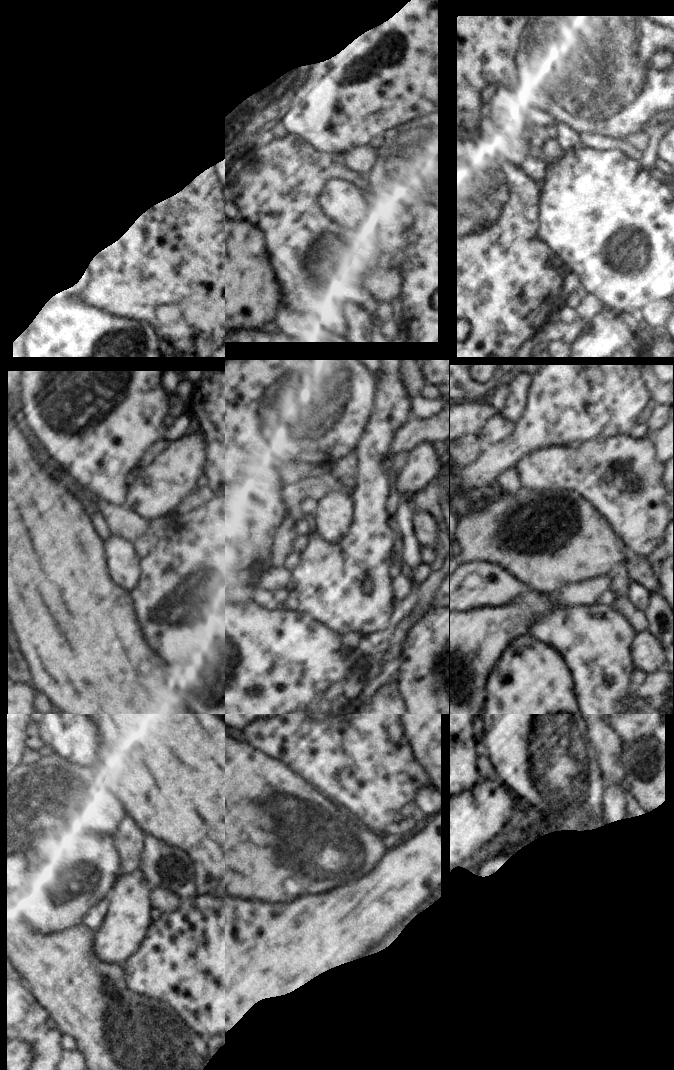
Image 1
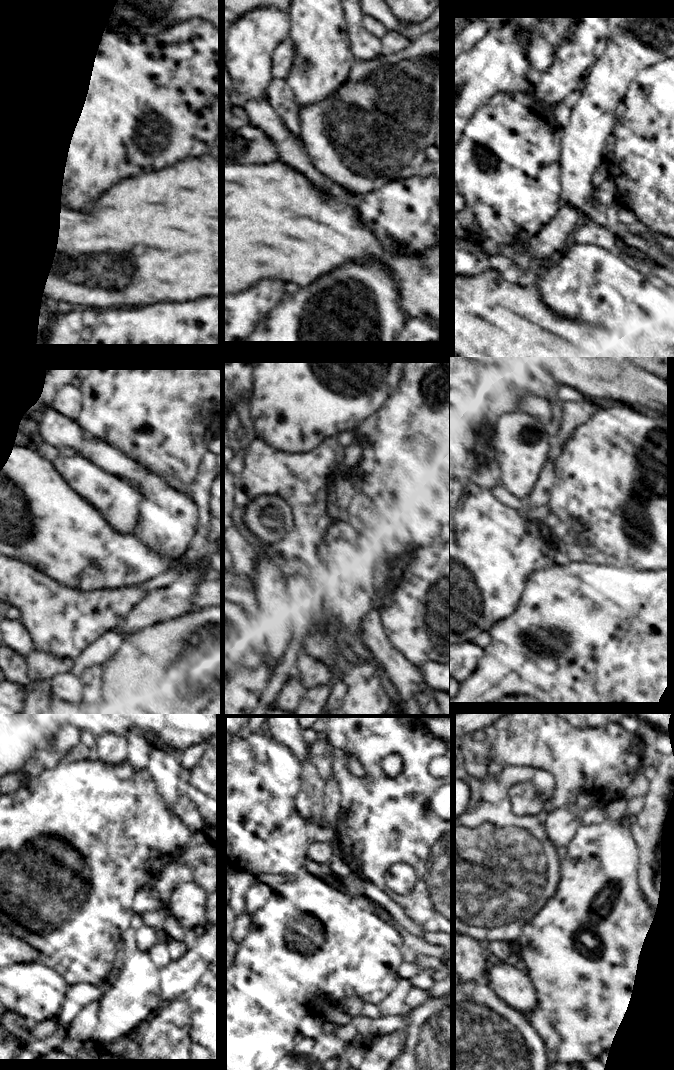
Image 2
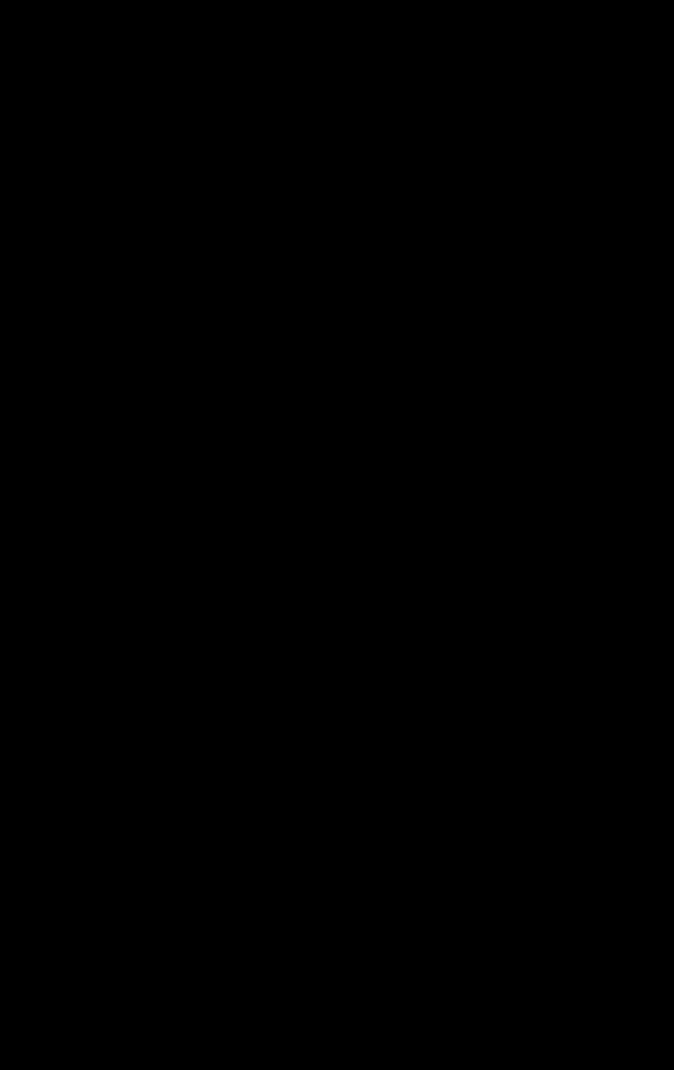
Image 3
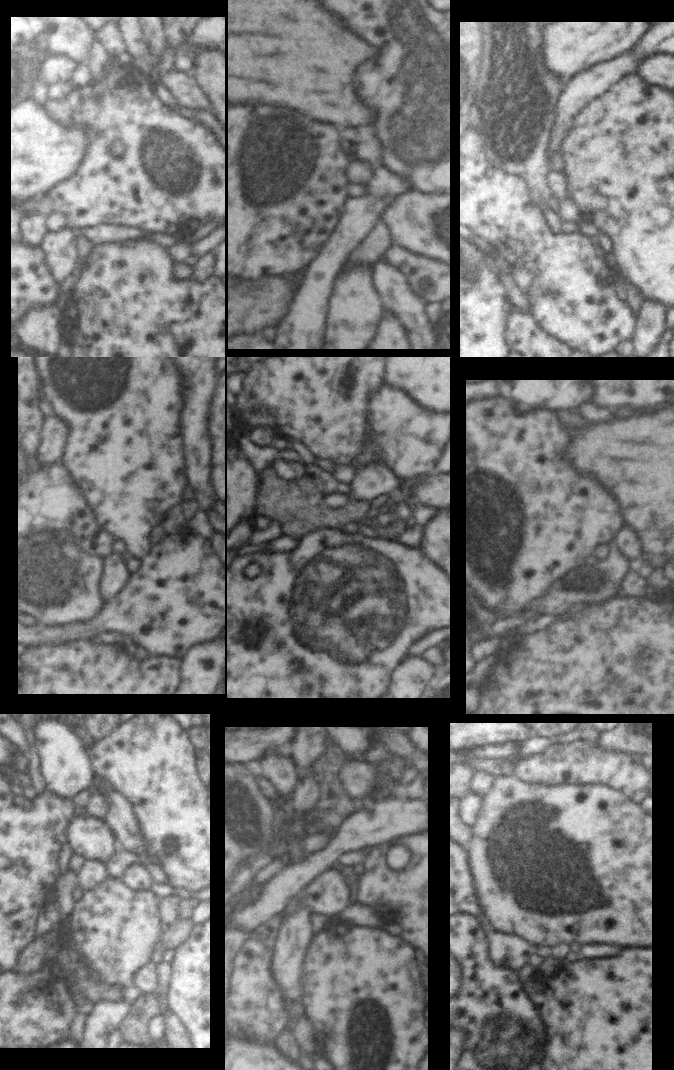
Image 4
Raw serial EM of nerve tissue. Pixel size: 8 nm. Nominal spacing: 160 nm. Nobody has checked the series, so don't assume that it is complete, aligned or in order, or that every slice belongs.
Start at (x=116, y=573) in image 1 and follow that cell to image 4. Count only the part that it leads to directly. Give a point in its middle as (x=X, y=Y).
(x=516, y=515)

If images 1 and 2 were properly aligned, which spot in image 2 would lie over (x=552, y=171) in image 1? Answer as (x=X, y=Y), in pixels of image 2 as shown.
(x=420, y=950)

